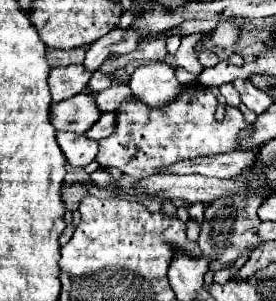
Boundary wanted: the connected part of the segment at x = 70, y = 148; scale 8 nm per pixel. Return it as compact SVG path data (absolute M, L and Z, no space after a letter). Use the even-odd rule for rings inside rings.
M57 132L57 144L73 166L87 166L97 154L97 142L87 138L85 134Z

